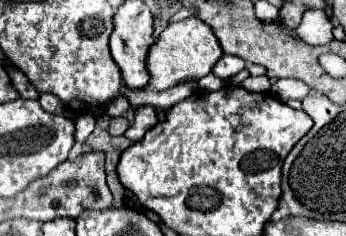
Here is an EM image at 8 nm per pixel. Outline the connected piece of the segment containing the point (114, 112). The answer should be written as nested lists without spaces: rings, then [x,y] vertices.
[[[118,98],[107,107],[107,113],[111,117],[122,117],[129,108],[130,104],[126,98]]]

